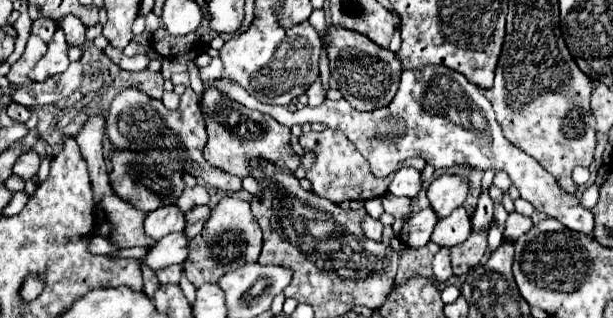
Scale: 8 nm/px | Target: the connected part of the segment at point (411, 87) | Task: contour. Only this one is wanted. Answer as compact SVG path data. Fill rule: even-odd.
M425 67L417 71L403 71L393 101L373 111L351 109L351 105L345 99L325 99L317 109L299 107L295 113L291 113L287 107L265 105L257 101L231 79L211 79L207 81L207 87L215 87L217 91L241 103L247 109L257 109L261 113L271 115L285 127L291 127L295 123L303 125L309 121L325 123L331 129L341 129L357 145L361 155L365 155L375 177L389 177L397 171L397 165L401 161L415 155L423 157L435 169L451 169L455 165L469 165L473 169L495 173L499 173L501 169L509 175L511 183L519 189L521 197L527 199L537 211L561 221L571 231L587 235L593 231L591 211L583 209L575 195L563 193L553 175L547 173L533 157L505 141L485 93L453 69Z

